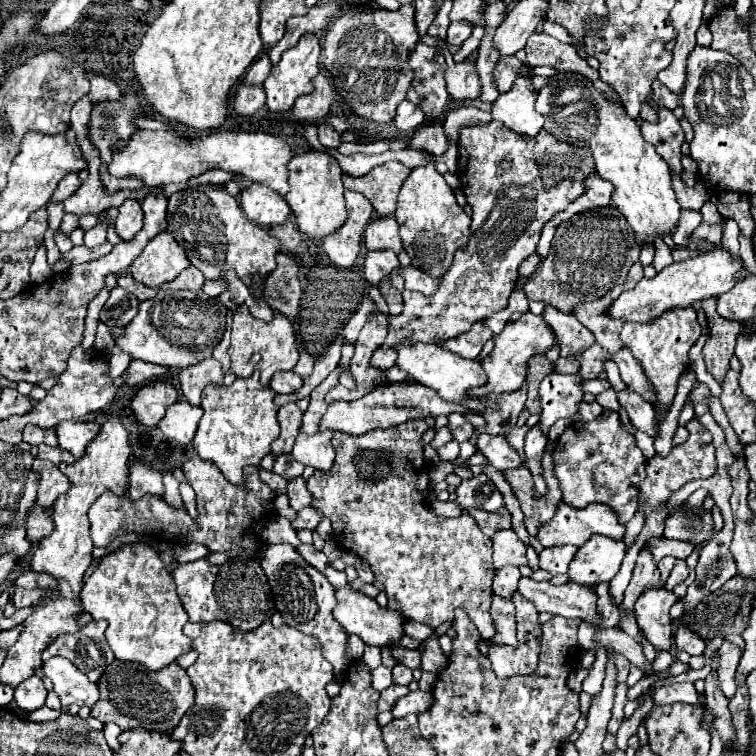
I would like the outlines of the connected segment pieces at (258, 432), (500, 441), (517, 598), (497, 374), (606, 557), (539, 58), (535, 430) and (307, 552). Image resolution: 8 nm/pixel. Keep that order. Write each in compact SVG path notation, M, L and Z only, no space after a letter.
M258 373L248 379L238 377L230 387L208 385L202 391L204 415L198 423L192 447L202 459L216 463L222 475L234 485L244 481L242 469L246 465L260 465L262 457L270 453L272 441L280 435L280 425L276 419L278 407L274 397L276 393L270 387L260 385Z
M480 433L478 435L478 449L480 453L498 469L512 469L512 467L520 467L522 465L522 457L518 455L518 451L506 441L504 435L488 435L488 433Z
M514 593L510 601L516 607L518 645L510 647L488 643L488 659L492 661L492 671L498 677L531 674L539 663L542 629L538 623L538 611L520 593Z
M532 311L522 313L522 317L518 321L510 321L506 323L504 331L494 335L494 349L480 361L488 381L482 387L470 389L468 395L472 397L484 397L488 393L512 393L516 389L520 389L520 385L524 383L526 375L528 375L528 361L536 355L546 355L554 345L556 345L556 331L546 323L544 315L534 315Z
M594 535L582 545L570 567L568 567L568 577L572 583L586 585L586 587L596 587L604 581L610 581L624 559L624 543L604 537L604 535Z
M534 31L528 37L526 43L526 61L534 67L534 65L550 65L554 69L562 69L562 71L576 71L582 73L584 77L588 77L590 81L596 83L598 91L608 93L610 97L616 95L602 79L596 69L592 69L578 53L572 45L560 43L558 39L550 37L544 31Z
M536 423L534 427L528 429L526 433L526 445L524 445L524 453L526 453L526 465L530 467L532 475L534 475L534 483L536 483L536 493L546 493L546 483L542 479L542 467L540 467L540 461L542 461L542 453L544 453L544 447L548 443L548 437L546 433L540 429L540 423Z
M300 545L298 551L300 551L302 557L304 557L310 565L314 565L318 571L324 571L324 569L328 567L328 557L324 555L324 551L314 549L314 545Z

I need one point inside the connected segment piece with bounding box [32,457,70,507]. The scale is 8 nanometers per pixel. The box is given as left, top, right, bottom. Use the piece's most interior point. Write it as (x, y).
(53, 482)

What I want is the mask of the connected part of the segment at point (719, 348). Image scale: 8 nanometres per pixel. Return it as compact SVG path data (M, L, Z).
M714 297L702 301L702 309L706 311L706 317L710 321L710 331L712 331L704 347L706 369L722 385L726 373L730 371L730 359L734 357L734 345L736 345L738 329L742 325L738 321L728 321L724 317L718 317Z

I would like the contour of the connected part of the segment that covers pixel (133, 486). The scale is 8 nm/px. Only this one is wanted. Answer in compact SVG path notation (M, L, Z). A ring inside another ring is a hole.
M134 463L130 469L130 499L138 499L146 493L162 495L164 485L162 485L162 473L146 463Z

